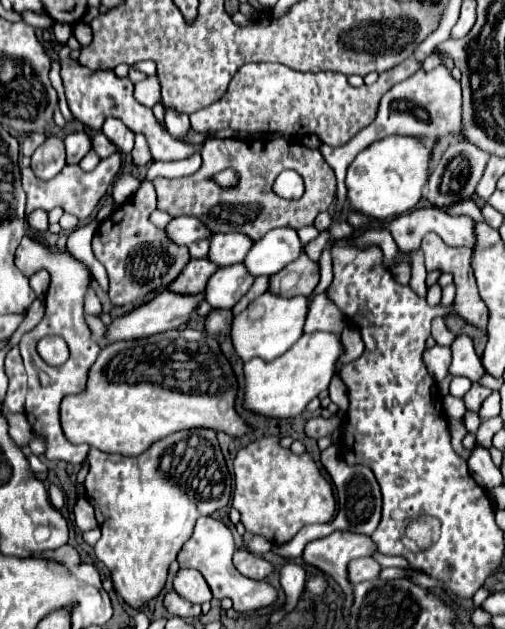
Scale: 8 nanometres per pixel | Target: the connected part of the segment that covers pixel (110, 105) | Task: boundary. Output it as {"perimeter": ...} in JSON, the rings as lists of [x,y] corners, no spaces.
{"perimeter":[[[67,45],[59,49],[59,65],[61,65],[61,79],[63,79],[63,87],[65,87],[65,97],[67,97],[69,109],[75,115],[75,119],[79,119],[87,129],[99,131],[107,117],[117,117],[131,131],[135,131],[135,133],[139,131],[139,133],[145,135],[147,145],[151,149],[151,155],[157,161],[175,161],[175,159],[191,157],[193,153],[201,151],[201,145],[185,143],[185,141],[175,139],[175,137],[171,137],[167,133],[165,125],[155,119],[153,111],[147,109],[145,105],[141,105],[133,97],[133,83],[131,83],[129,77],[117,77],[111,69],[107,69],[107,71],[101,71],[101,69],[93,71],[89,67],[83,67],[79,61],[69,57],[69,47]]]}

